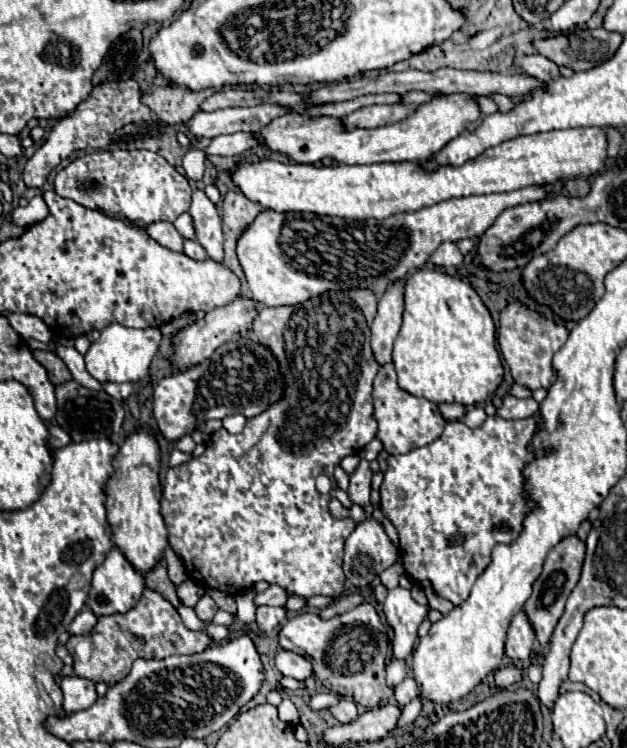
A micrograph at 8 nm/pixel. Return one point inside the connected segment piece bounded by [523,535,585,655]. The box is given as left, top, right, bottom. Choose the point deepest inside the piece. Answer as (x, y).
(561, 570)

